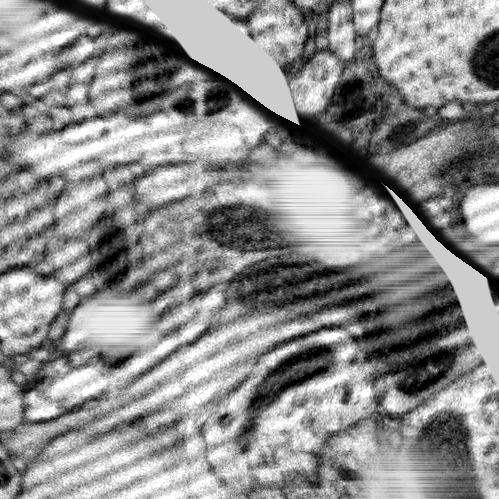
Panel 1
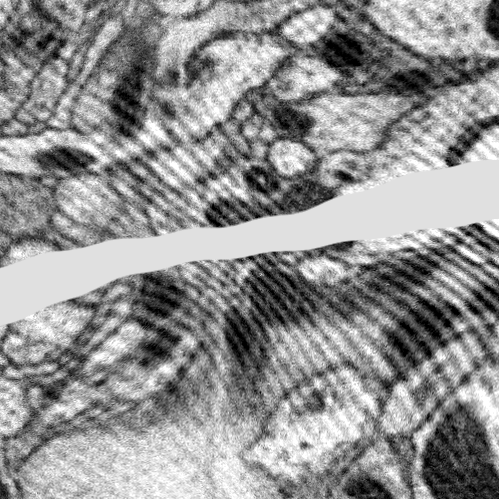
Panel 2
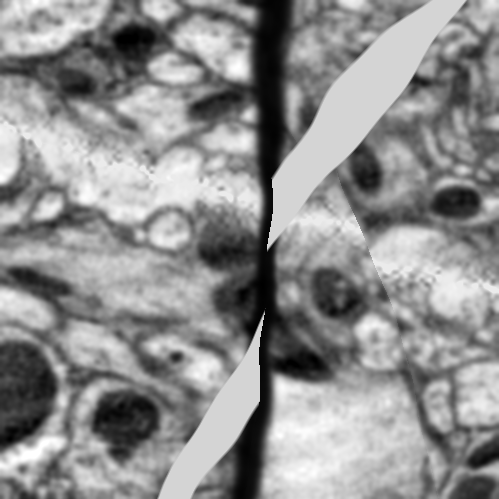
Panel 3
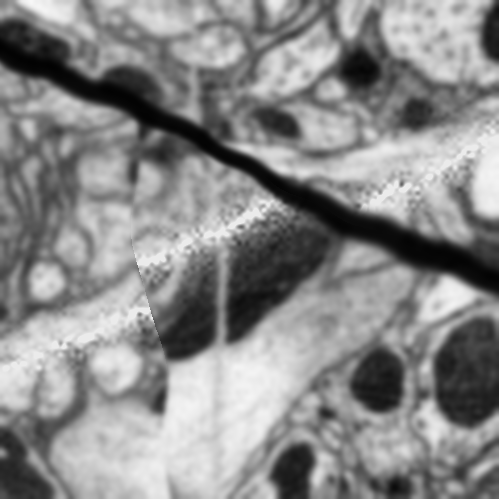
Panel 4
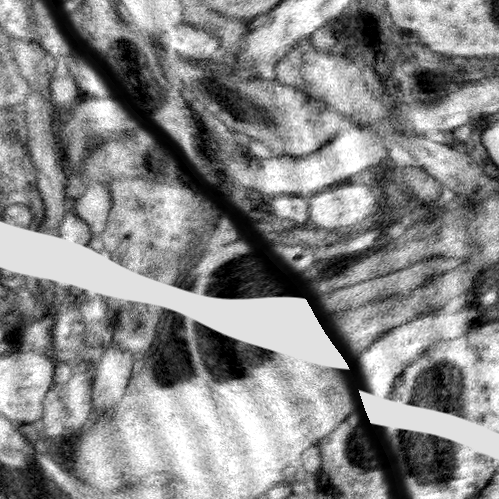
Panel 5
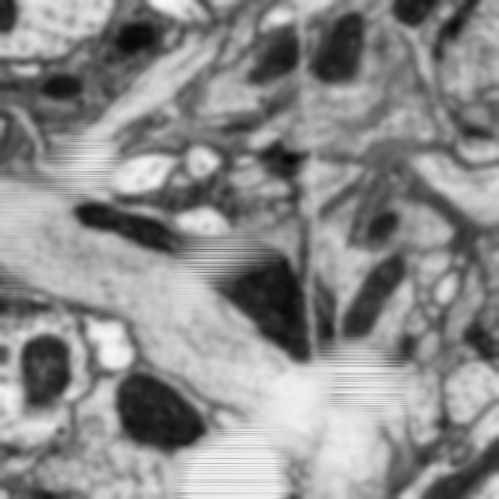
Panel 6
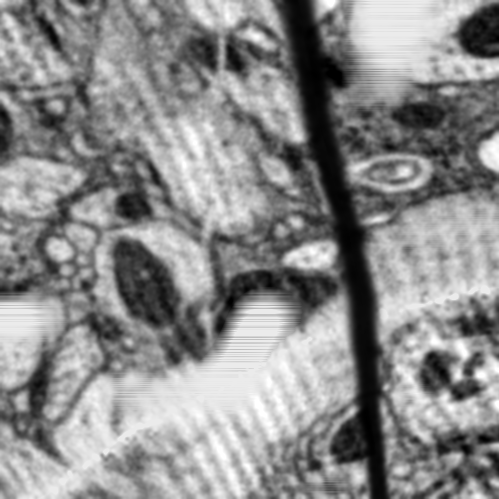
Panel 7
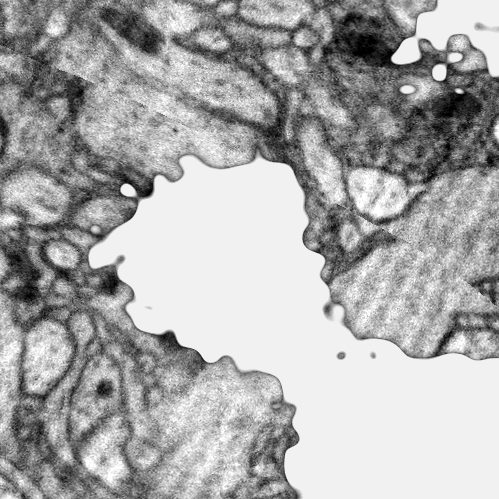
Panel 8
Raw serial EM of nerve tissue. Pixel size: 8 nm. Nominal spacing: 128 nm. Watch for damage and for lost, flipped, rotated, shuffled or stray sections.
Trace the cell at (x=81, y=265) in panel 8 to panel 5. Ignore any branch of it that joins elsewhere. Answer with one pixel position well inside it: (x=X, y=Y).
(x=93, y=206)

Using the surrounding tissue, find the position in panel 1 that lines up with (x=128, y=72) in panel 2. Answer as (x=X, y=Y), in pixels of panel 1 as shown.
(x=147, y=82)

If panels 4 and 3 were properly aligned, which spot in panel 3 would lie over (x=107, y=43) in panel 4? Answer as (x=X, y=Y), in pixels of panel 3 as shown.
(x=302, y=20)

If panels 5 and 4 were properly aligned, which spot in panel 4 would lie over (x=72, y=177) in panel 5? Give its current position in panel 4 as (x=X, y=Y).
(x=48, y=211)

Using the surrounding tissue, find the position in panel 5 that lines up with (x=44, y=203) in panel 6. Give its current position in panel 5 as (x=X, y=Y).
(x=451, y=212)

